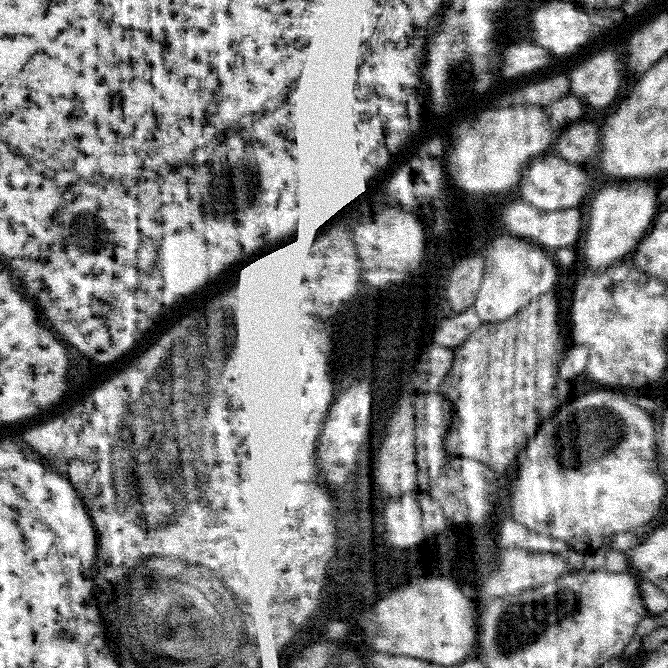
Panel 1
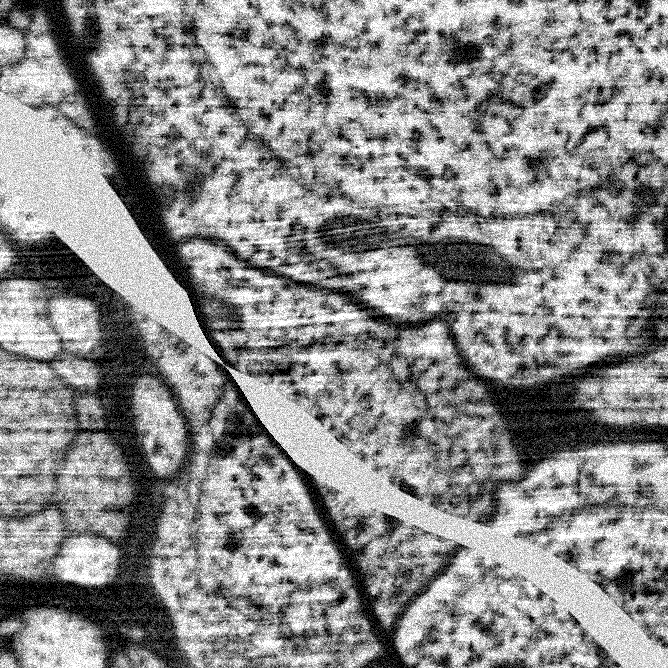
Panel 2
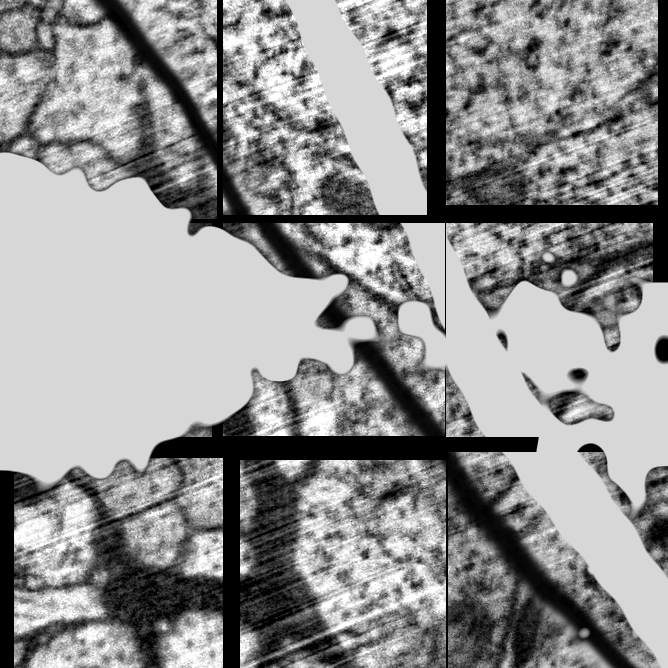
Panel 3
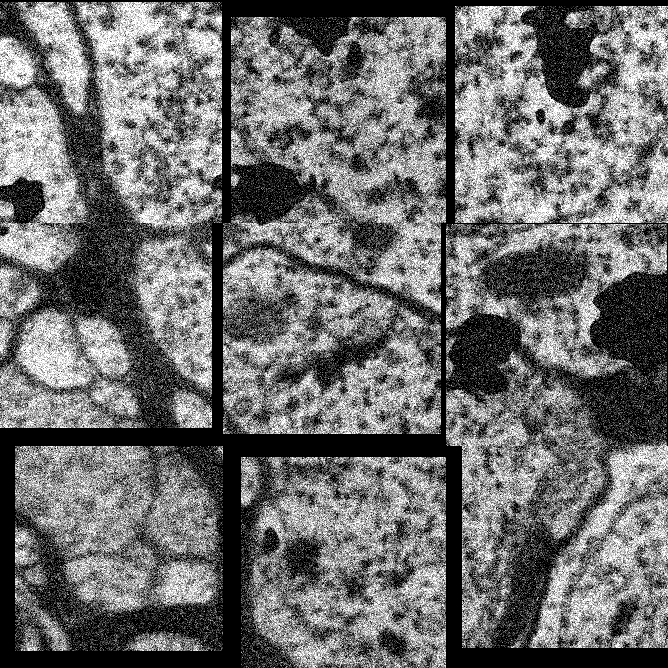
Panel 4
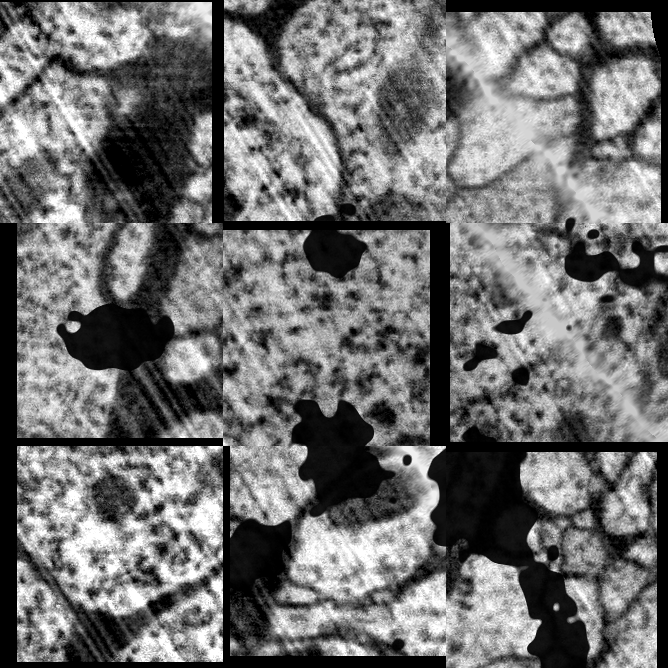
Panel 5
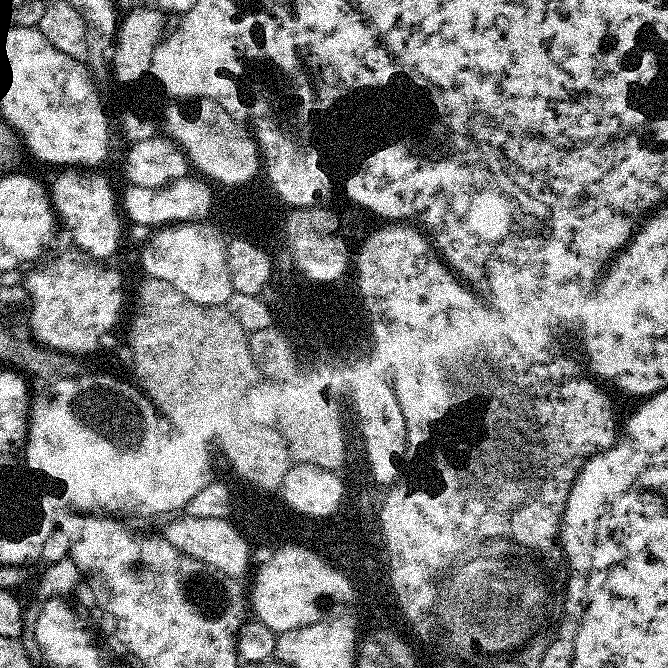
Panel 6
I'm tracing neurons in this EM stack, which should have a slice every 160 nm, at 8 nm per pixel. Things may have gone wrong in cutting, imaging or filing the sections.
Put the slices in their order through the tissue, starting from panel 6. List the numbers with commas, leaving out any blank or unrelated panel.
6, 1, 5, 3, 2, 4

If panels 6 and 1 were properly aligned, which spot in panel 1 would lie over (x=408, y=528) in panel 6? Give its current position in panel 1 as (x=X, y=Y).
(x=290, y=548)

